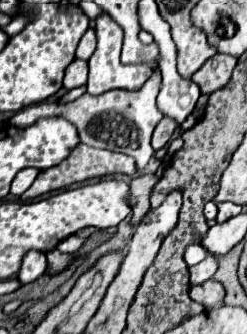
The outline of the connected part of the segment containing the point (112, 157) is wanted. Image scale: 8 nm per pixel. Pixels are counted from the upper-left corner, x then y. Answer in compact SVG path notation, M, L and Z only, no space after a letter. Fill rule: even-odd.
M79 142L75 146L75 152L71 152L71 156L67 160L63 160L63 164L57 164L55 168L39 172L39 176L35 178L31 188L27 188L21 194L21 200L27 202L27 200L33 200L33 198L43 196L47 192L71 186L75 182L83 182L83 180L89 180L89 178L101 178L101 176L109 176L109 174L133 176L135 174L135 160L131 160L131 156L127 156L127 154L119 154L119 152L111 152L111 150L97 150L97 148L91 148L83 142Z

